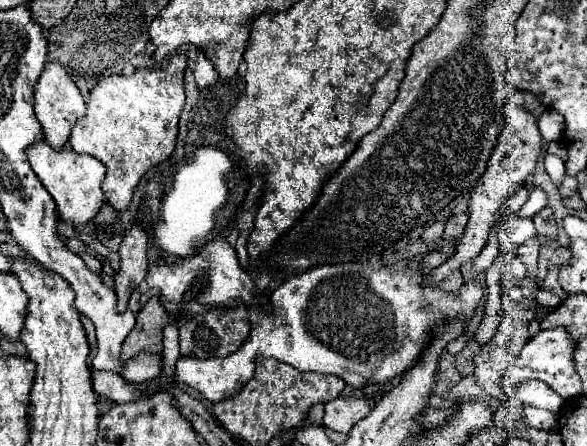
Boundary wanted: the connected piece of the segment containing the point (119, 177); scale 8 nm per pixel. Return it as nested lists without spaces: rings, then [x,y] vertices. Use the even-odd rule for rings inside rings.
[[[176,54],[165,68],[140,68],[132,76],[106,76],[90,90],[86,116],[72,128],[70,146],[78,154],[98,158],[108,168],[102,190],[106,202],[116,210],[126,210],[140,178],[154,166],[166,162],[174,152],[178,118],[186,100],[186,67],[186,57]]]

